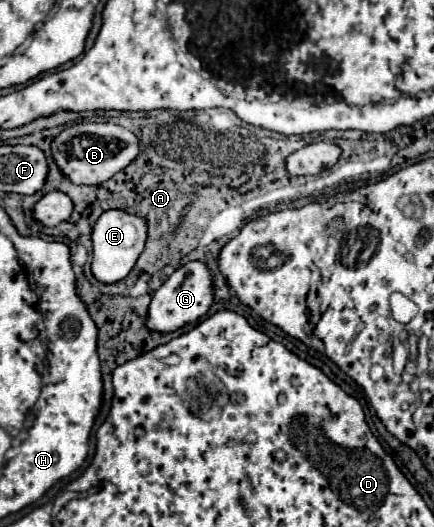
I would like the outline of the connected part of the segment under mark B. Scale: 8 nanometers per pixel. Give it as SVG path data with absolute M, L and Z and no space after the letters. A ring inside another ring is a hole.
M75 124L65 128L51 144L53 158L63 174L75 184L99 186L113 174L127 168L139 156L139 138L119 124Z

